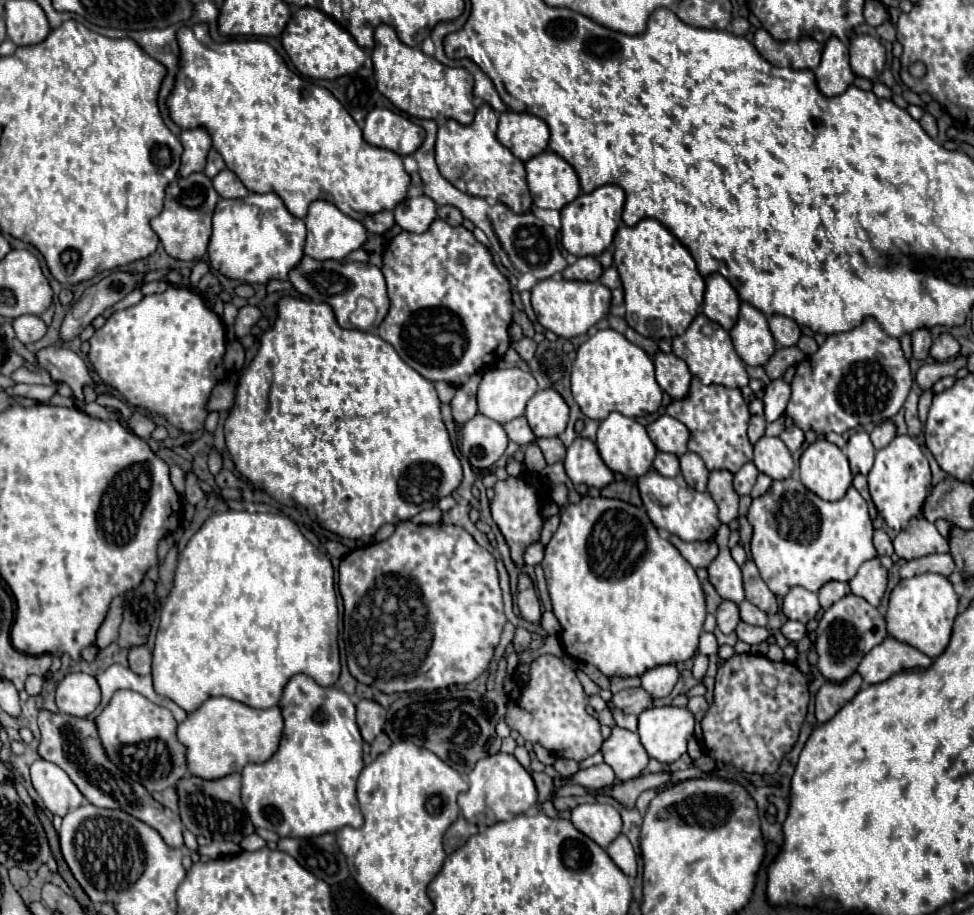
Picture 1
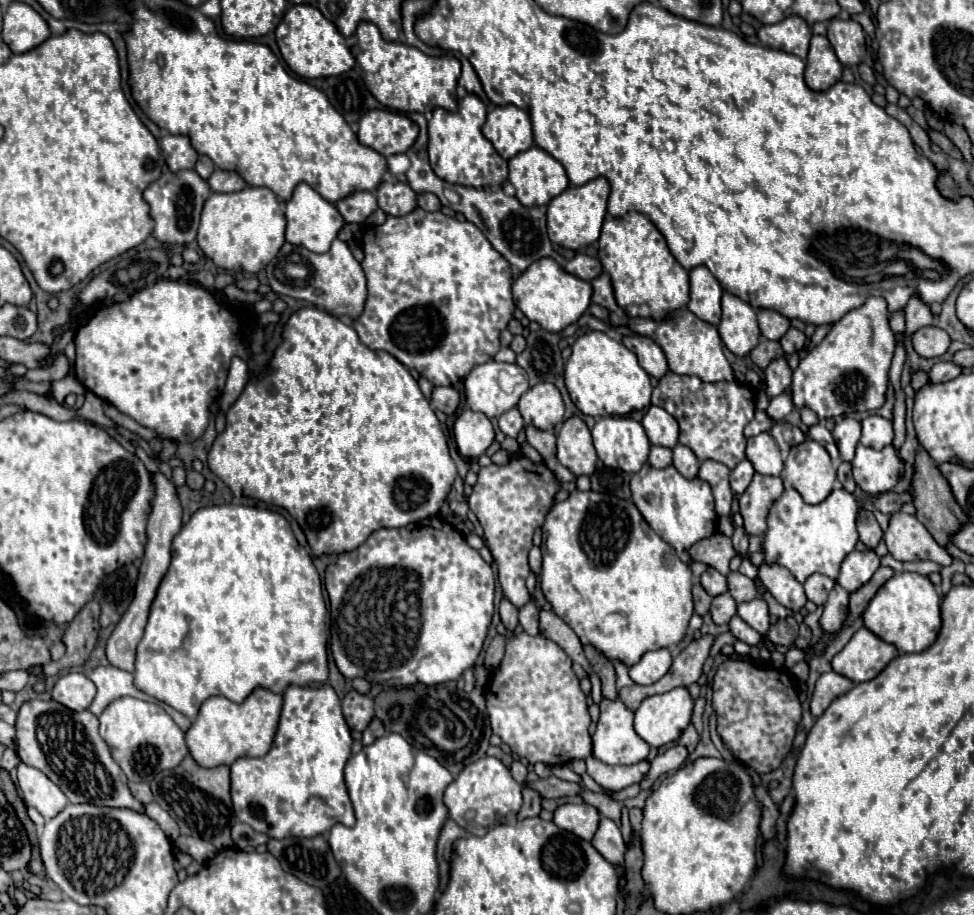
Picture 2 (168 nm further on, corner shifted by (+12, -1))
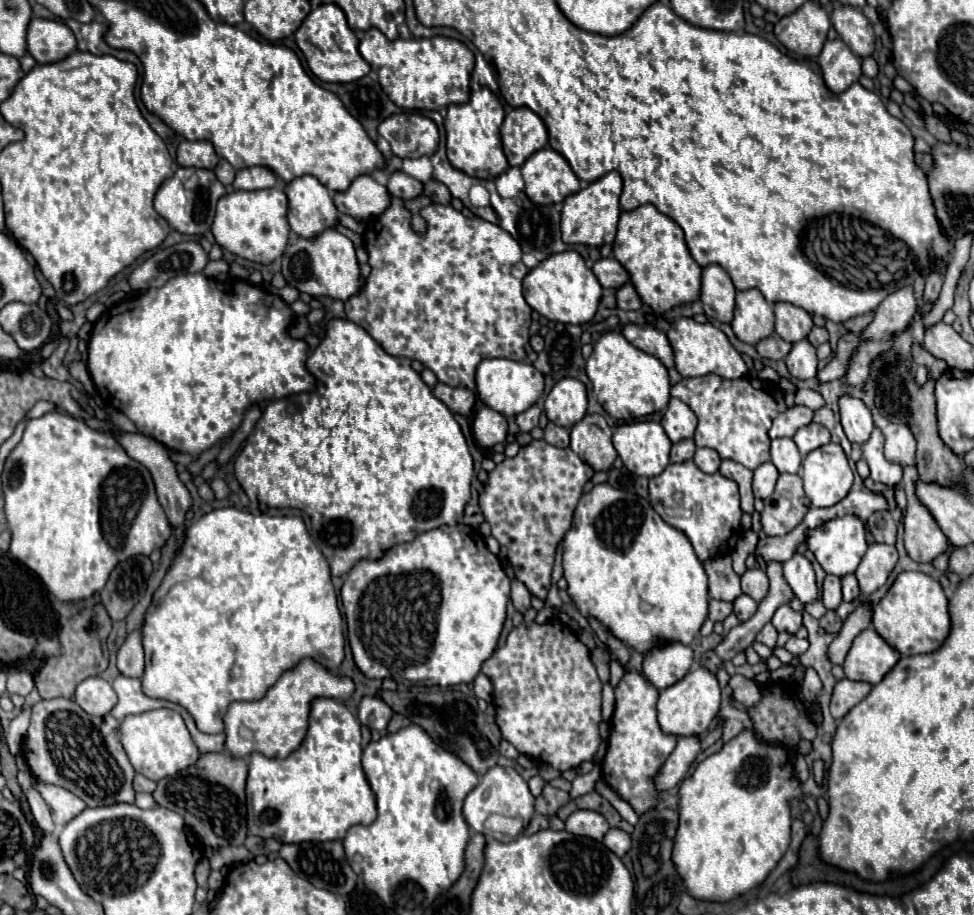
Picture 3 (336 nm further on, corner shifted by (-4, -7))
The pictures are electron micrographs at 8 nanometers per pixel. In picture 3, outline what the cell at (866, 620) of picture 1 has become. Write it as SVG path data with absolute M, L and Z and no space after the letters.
M848 574L842 578L842 594L844 594L846 602L854 602L860 596L860 588L858 588L854 574Z

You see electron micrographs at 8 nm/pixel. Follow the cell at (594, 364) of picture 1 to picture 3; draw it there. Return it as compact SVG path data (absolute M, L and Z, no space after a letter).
M604 332L600 340L594 344L590 358L586 360L586 374L592 382L592 390L596 394L598 404L618 420L642 418L660 410L666 410L670 400L670 382L668 370L664 364L634 348L620 332Z

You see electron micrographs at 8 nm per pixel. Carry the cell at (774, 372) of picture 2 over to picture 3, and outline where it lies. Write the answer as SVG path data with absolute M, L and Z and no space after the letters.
M800 340L792 346L788 358L786 358L786 366L792 374L792 378L798 380L808 380L816 376L816 366L818 366L818 358L816 358L816 350L808 340Z

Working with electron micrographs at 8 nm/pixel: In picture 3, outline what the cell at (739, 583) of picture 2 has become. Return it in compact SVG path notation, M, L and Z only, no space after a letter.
M754 568L754 570L746 570L742 576L742 592L748 594L754 602L762 602L768 594L768 576Z

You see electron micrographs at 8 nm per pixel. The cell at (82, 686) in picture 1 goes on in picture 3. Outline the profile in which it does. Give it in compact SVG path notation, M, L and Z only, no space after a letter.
M100 676L86 678L82 684L78 684L76 696L74 696L74 702L84 712L88 712L92 716L104 716L104 714L108 714L114 708L116 700L118 700L116 692Z

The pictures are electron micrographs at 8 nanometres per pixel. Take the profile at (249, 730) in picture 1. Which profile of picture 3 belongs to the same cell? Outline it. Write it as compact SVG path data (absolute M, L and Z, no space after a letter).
M306 658L296 668L286 670L262 700L232 702L228 706L228 712L224 716L224 726L226 726L224 750L232 758L246 758L254 752L260 752L266 758L286 758L304 740L304 734L308 730L310 702L318 696L346 700L352 692L354 692L354 682L350 678L334 676L330 670Z

